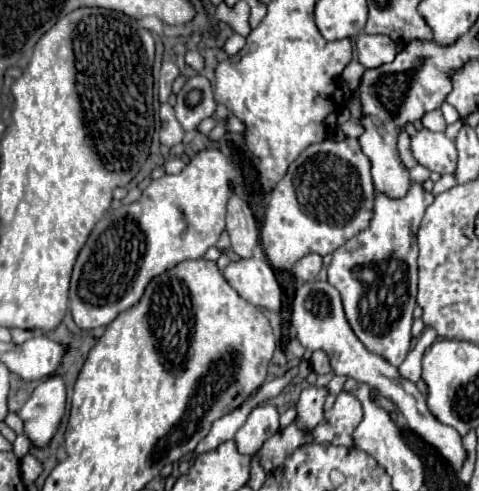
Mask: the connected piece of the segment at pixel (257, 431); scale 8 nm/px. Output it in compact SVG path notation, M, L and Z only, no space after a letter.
M262 403L262 405L256 405L244 427L236 433L236 445L238 445L238 451L244 453L244 455L254 455L262 443L278 429L278 419L280 419L280 413L276 409L276 405L272 403Z

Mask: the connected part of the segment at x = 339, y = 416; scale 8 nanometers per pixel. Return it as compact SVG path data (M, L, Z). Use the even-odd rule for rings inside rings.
M342 391L336 397L336 403L330 411L326 411L324 421L314 429L314 441L332 443L350 447L352 431L363 418L361 403L348 391Z

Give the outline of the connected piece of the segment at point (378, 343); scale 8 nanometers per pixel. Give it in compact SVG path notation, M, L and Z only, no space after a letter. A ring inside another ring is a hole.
M412 183L408 193L400 199L378 193L370 227L358 233L348 245L338 247L328 265L328 283L340 291L352 331L368 351L384 357L394 367L400 367L410 351L410 327L414 321L412 311L416 307L418 285L416 233L432 201L434 195L424 191L418 183ZM366 267L372 267L372 271L366 271Z

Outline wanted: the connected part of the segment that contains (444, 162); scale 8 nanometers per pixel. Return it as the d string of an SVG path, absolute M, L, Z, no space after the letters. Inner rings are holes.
M428 129L418 131L412 137L412 153L416 161L430 171L436 171L440 175L456 171L456 145L444 133L432 133Z

